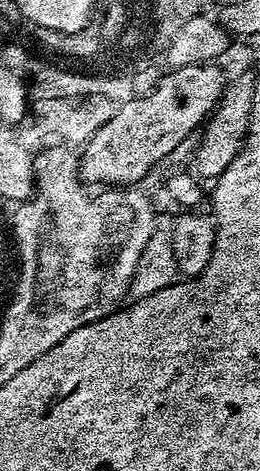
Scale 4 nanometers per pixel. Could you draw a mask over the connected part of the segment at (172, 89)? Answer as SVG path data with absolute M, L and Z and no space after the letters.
M216 62L187 65L186 68L166 70L158 81L157 88L147 96L130 97L125 104L114 110L111 118L91 137L79 155L81 178L89 185L127 187L140 184L140 179L156 163L164 164L175 145L187 133L200 128L214 112L225 91L227 77L217 68Z

